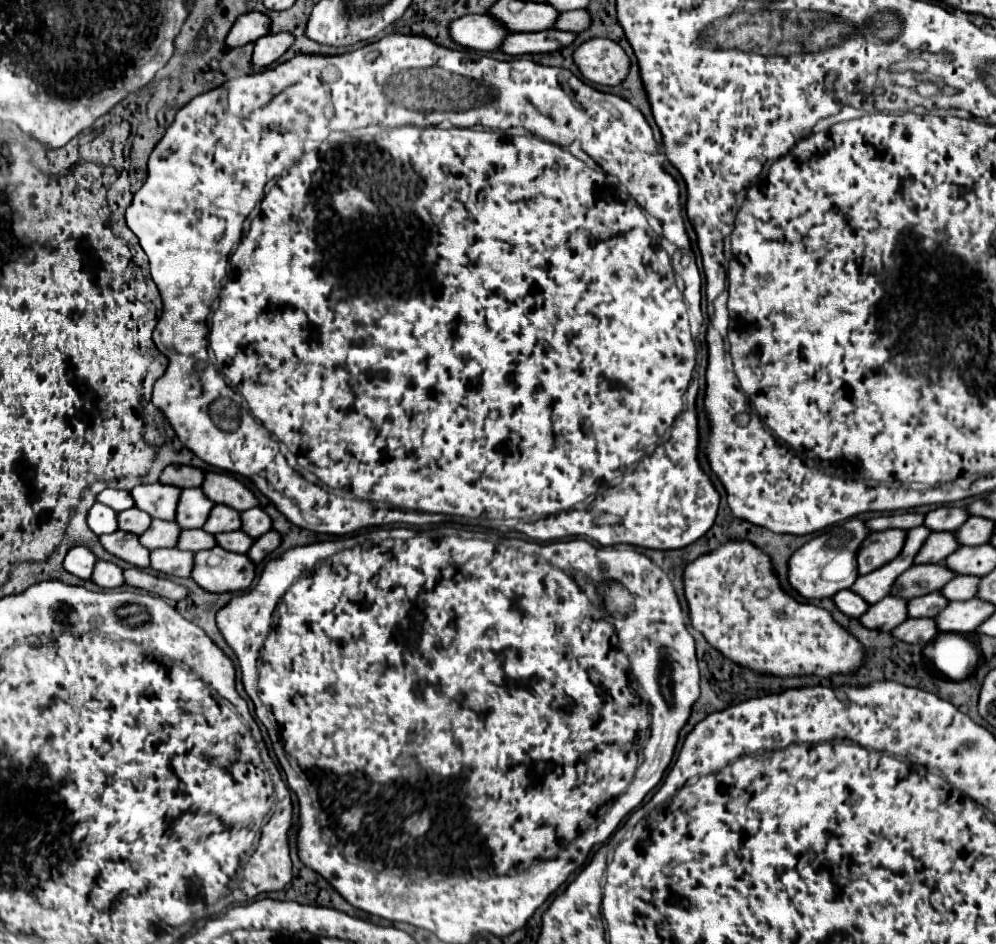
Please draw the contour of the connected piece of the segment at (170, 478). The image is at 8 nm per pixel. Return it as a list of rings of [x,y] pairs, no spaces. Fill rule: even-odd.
[[[172,464],[160,474],[160,482],[174,484],[178,488],[198,488],[204,480],[204,472],[194,466],[178,466]]]

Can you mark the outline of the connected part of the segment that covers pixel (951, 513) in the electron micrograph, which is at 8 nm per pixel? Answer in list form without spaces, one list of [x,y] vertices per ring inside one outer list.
[[[940,506],[926,514],[924,524],[934,532],[954,532],[958,530],[970,516],[966,516],[966,508],[958,506]]]

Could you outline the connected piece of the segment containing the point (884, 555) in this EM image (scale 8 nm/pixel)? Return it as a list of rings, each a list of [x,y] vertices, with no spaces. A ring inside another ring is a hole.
[[[888,528],[882,532],[872,532],[858,550],[858,572],[868,574],[892,562],[904,548],[904,542],[906,542],[906,530]]]

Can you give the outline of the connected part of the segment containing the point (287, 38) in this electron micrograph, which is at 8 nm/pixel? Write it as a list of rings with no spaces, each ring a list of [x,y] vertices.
[[[278,32],[278,34],[266,34],[256,40],[256,48],[252,54],[252,60],[256,66],[264,68],[278,60],[294,42],[292,32]]]

